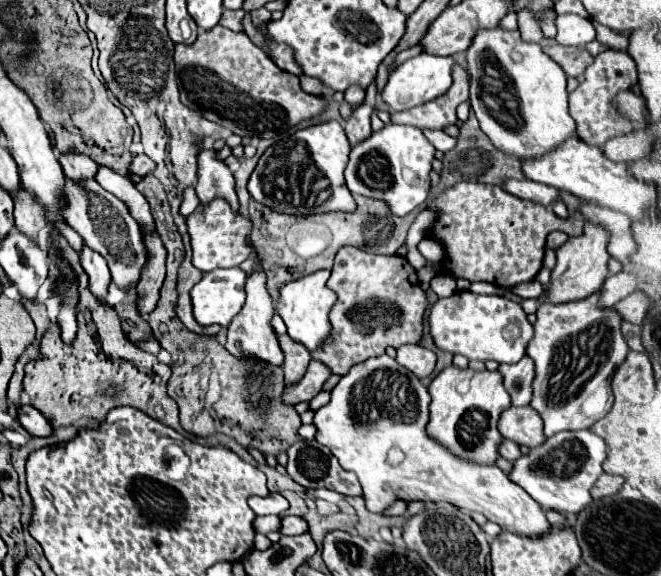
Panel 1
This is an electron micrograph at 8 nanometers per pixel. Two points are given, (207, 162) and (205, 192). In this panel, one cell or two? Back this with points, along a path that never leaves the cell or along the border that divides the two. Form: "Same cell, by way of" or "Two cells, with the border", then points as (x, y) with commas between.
Same cell, by way of (206, 177)

